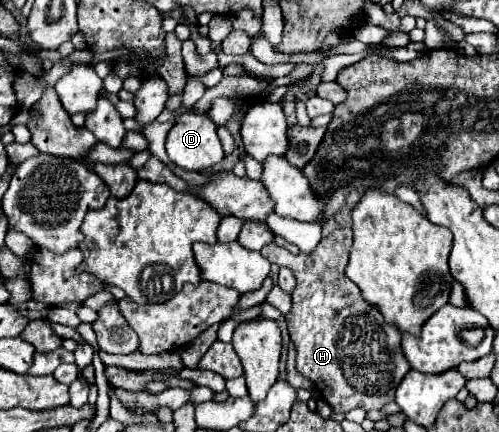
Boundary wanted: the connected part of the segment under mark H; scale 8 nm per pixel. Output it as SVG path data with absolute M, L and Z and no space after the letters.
M341 228L323 238L311 254L291 254L273 242L261 254L269 262L291 268L297 280L291 292L293 306L285 316L297 350L297 372L315 384L321 398L335 412L349 412L353 408L369 412L395 400L395 390L411 366L401 350L401 332L387 324L379 310L367 304L359 288L345 276L351 244L353 232Z

